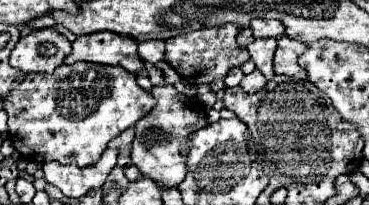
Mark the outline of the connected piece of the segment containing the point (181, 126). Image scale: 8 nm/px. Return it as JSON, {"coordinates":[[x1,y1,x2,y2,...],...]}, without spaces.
{"coordinates":[[172,85,154,87,152,97,158,101,156,107,136,123,136,137,134,137,132,153,130,153,132,165,136,165,144,177,150,177,156,183,162,183,166,187,176,187,186,175,186,167,182,163,182,151,186,151,186,147,188,147,186,137,190,133,198,131,198,127,204,127,208,123,208,119,206,119,204,111,202,111,202,119,200,119,194,99,178,93,176,87,172,87]]}

